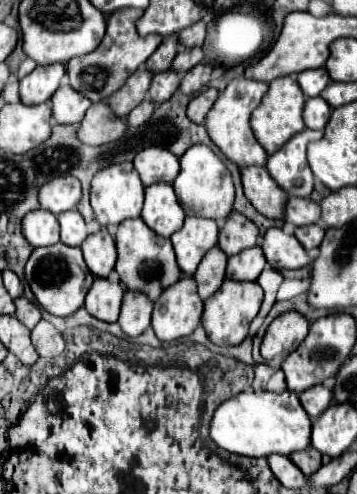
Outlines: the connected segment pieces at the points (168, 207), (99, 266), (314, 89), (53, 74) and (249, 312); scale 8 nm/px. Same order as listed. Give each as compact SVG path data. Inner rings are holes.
M152 184L146 188L142 218L156 234L168 238L182 228L184 210L180 208L172 184Z
M106 228L88 236L82 244L82 252L84 252L84 260L86 260L88 270L96 278L106 278L112 272L112 268L116 264L116 258L118 258L116 242L108 234Z
M314 68L314 70L298 74L298 84L300 84L304 96L308 96L308 98L318 96L328 86L328 82L330 82L330 76L328 76L326 68Z
M62 64L36 66L28 76L20 80L20 100L30 106L48 102L56 92L56 88L60 86L60 80L64 74L66 74L66 68Z
M224 280L220 290L204 302L202 326L204 326L210 342L216 346L238 346L238 344L242 344L248 336L250 322L256 318L256 314L260 310L260 304L262 304L260 284Z

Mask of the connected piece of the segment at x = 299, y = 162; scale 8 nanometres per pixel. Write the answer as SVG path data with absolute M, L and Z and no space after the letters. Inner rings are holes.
M306 128L292 136L276 154L268 156L266 168L288 196L310 196L314 188L314 176L306 162L306 146L320 138L320 130Z

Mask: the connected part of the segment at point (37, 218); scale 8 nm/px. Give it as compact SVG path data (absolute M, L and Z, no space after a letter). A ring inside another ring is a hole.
M48 210L28 212L22 220L22 234L34 248L56 244L58 242L58 220Z

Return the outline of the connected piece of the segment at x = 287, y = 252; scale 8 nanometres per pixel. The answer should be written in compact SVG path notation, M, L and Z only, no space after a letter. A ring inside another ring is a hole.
M268 228L262 238L262 250L268 260L268 264L276 270L280 268L304 268L310 264L310 258L306 256L306 250L296 240L296 236L290 236L282 232L282 228Z

